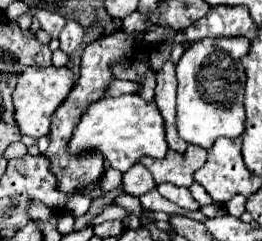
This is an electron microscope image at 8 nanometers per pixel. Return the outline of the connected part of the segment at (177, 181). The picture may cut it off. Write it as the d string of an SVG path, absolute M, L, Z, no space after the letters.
M189 144L183 156L175 150L169 150L167 158L163 158L163 160L141 158L139 162L143 162L151 170L157 184L171 182L175 186L189 188L193 184L193 172L203 166L207 159L207 153L207 150Z

